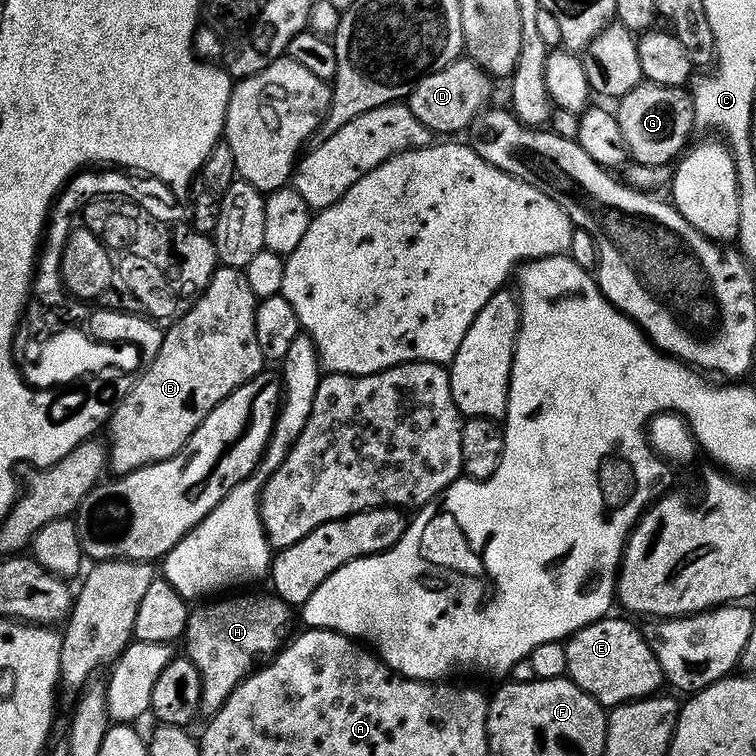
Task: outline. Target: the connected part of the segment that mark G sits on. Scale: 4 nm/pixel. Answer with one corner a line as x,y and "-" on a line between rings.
644,80
634,90
619,97
615,127
622,130
622,138
628,147
628,155
637,165
658,168
673,163
685,151
684,143
694,132
696,111
692,105
692,93
687,87
662,86

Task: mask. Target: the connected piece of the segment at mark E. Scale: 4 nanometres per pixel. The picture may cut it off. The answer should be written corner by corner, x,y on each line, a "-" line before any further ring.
609,614
603,620
587,624
567,637
567,679
573,680
604,708
613,708
639,697
655,696
665,687
664,671
649,644
647,635
639,632
628,620

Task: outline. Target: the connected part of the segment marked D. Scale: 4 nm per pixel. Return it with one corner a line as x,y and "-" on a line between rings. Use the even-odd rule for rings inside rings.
453,58
442,70
426,74
412,87
406,97
410,113
418,118
422,126
433,134
439,132
460,132
471,125
475,116
489,107
492,96
493,77
467,58

